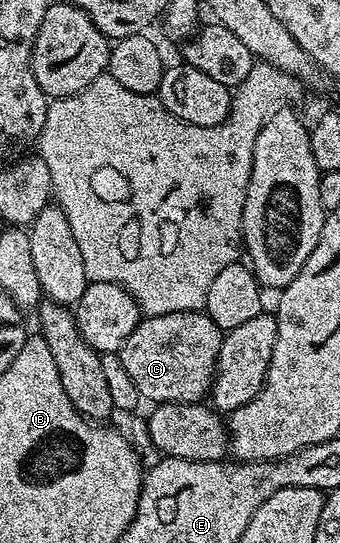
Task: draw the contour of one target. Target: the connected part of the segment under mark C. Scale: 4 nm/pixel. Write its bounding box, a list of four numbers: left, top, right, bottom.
[118,310,224,403]

